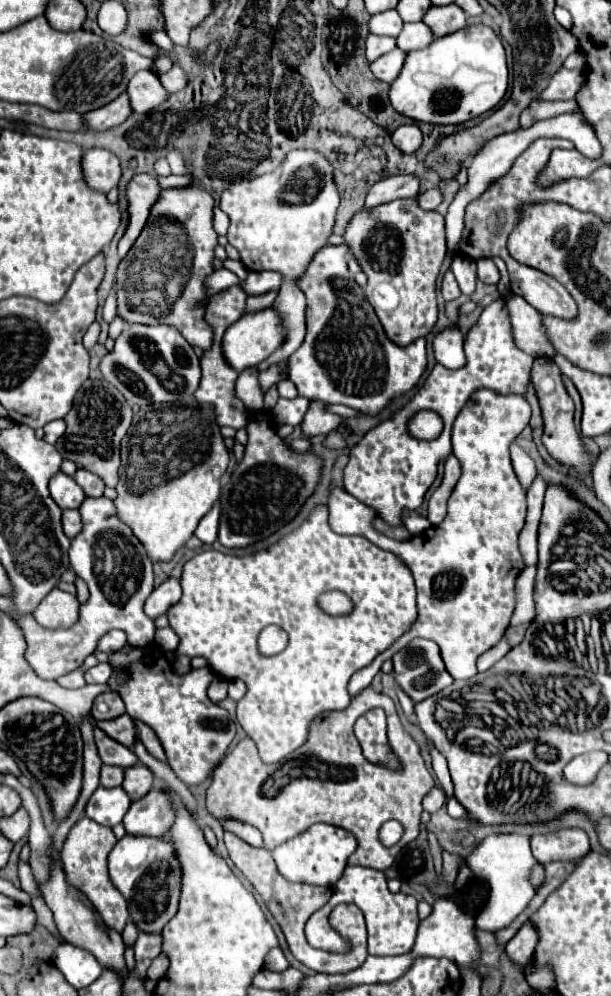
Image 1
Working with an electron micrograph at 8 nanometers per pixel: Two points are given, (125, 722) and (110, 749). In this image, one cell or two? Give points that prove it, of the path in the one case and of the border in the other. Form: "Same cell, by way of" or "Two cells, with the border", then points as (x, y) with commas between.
Two cells, with the border (95, 724), (109, 738), (133, 749)

